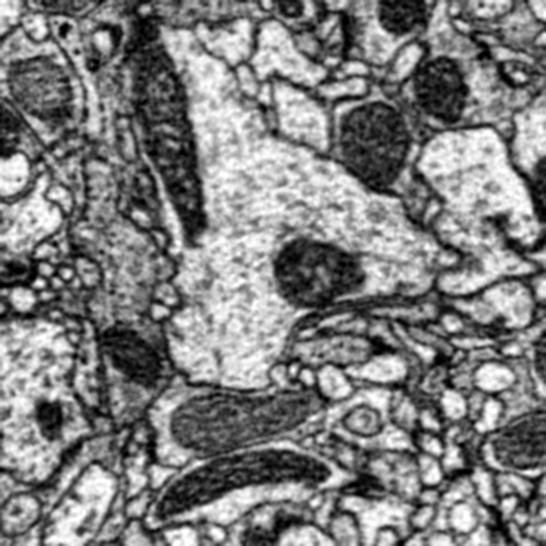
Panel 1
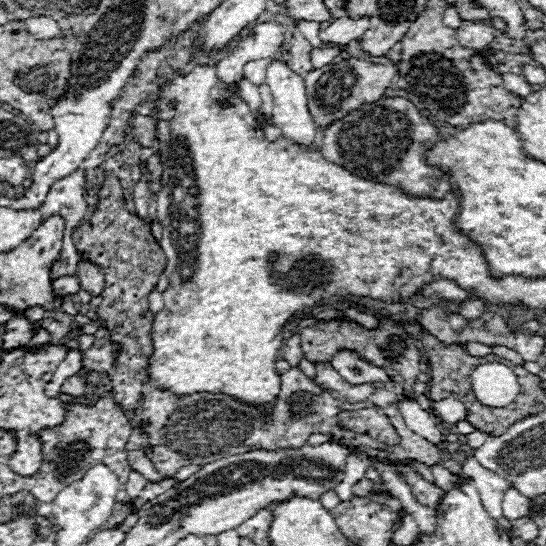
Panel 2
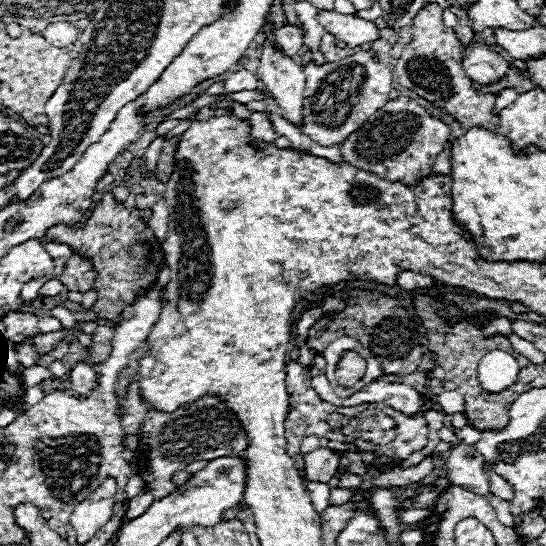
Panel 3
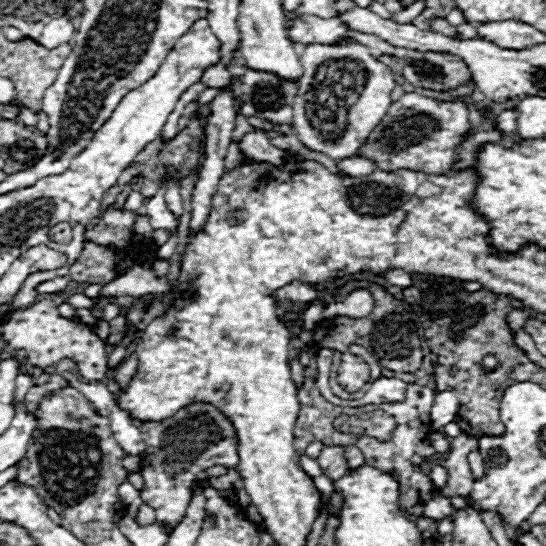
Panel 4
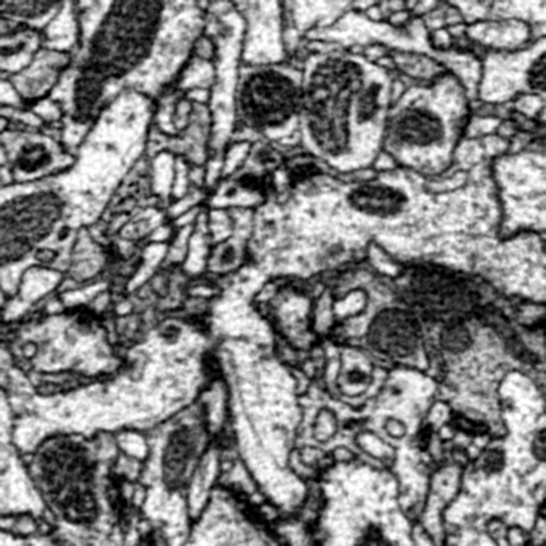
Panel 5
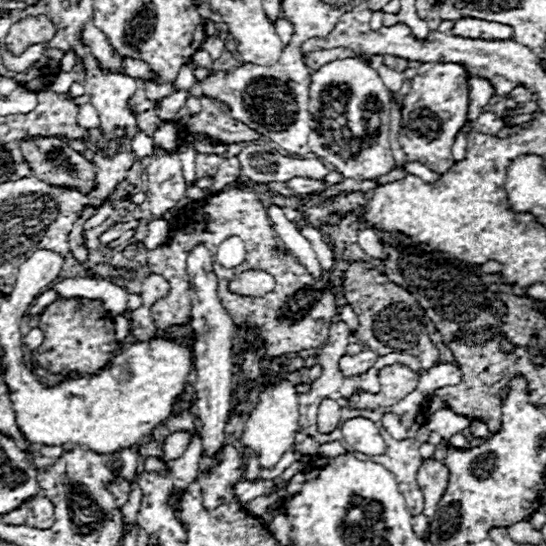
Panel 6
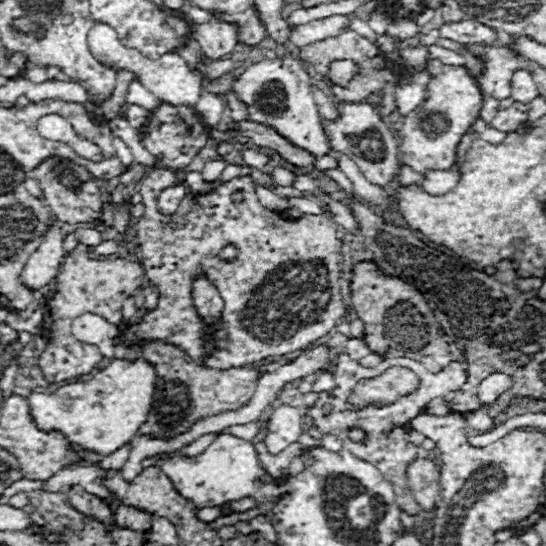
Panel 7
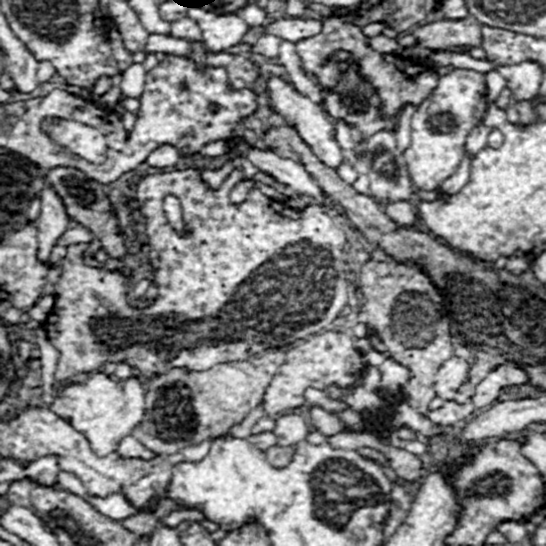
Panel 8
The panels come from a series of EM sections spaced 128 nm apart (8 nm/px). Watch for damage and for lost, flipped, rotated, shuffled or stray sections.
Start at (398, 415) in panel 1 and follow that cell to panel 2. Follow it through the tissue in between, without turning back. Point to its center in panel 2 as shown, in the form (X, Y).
(393, 348)

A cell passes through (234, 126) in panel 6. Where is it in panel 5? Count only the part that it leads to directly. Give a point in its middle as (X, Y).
(191, 143)

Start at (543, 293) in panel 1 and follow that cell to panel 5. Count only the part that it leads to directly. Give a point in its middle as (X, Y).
(530, 106)

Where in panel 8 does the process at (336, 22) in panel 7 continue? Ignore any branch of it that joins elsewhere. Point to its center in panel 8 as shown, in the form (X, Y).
(294, 30)

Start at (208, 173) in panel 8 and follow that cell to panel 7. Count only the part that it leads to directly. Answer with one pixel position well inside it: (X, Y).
(195, 181)

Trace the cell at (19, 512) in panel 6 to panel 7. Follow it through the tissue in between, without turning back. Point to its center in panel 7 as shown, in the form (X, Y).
(87, 539)

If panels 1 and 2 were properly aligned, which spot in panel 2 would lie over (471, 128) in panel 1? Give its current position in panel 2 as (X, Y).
(475, 124)

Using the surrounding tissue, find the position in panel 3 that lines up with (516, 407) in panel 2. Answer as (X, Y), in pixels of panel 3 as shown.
(521, 398)

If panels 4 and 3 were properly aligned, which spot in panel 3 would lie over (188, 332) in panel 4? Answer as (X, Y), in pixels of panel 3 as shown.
(194, 340)

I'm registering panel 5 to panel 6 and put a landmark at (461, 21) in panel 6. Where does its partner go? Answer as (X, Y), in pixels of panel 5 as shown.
(463, 23)

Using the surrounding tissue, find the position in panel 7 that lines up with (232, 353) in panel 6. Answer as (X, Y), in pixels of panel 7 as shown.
(229, 355)

